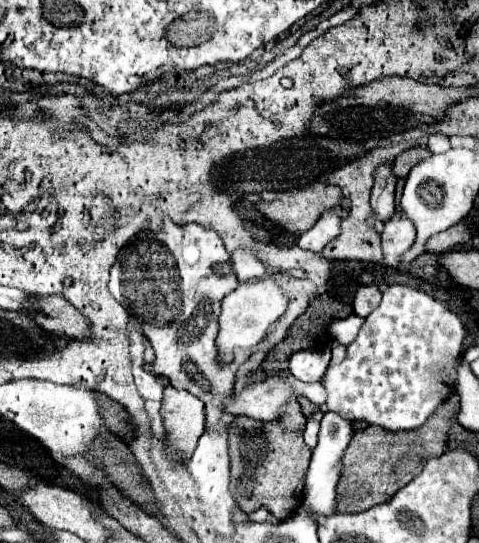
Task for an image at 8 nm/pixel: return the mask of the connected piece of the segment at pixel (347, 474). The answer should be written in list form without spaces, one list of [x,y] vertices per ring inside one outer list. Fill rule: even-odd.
[[[442,403],[442,407],[438,407],[438,411],[434,411],[424,427],[418,427],[418,431],[398,431],[398,435],[390,435],[378,427],[358,431],[342,457],[342,475],[336,487],[336,511],[360,513],[390,501],[398,489],[408,485],[422,471],[424,461],[440,457],[446,451],[446,435],[454,415],[456,407],[452,403]]]

